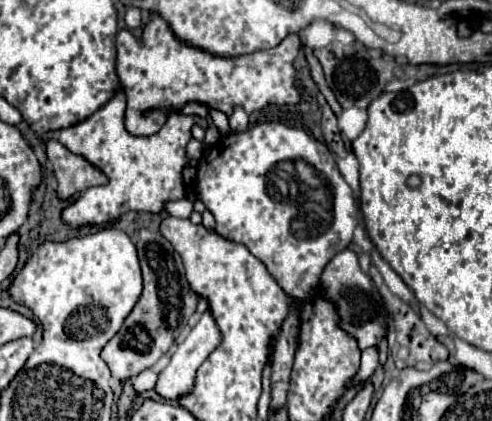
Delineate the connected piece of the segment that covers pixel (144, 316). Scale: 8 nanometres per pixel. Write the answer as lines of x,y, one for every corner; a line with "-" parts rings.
139,229
135,247
143,271
143,293
137,305
133,307
133,311
129,313
129,317
125,319
119,333
107,343
107,347
101,353
113,377
119,381
129,381
131,377
151,367
161,355
169,351
173,341
185,329
189,317
195,313
197,299
199,299
189,289
179,253
171,247
171,243
161,233

